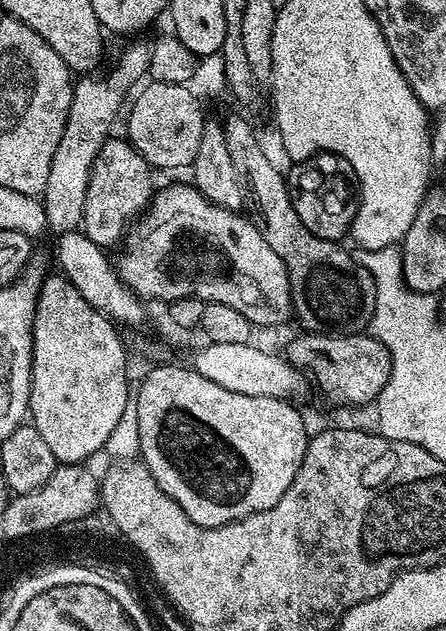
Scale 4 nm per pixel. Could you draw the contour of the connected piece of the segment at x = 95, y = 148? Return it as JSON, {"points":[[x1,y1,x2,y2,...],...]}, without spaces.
{"points":[[147,42,132,43,117,57,116,64,105,75,88,73,75,80,66,125,62,129,62,141,58,141,58,149,54,149,54,161,50,161,50,177,46,177,42,192,45,221,49,228,57,227,57,232,63,233,75,231,83,224,86,189,94,157,98,157,102,145,110,137,111,131,108,130,111,129,112,122,119,115,121,118,125,106,124,91,131,92,141,82,139,79,148,75,151,51]]}

